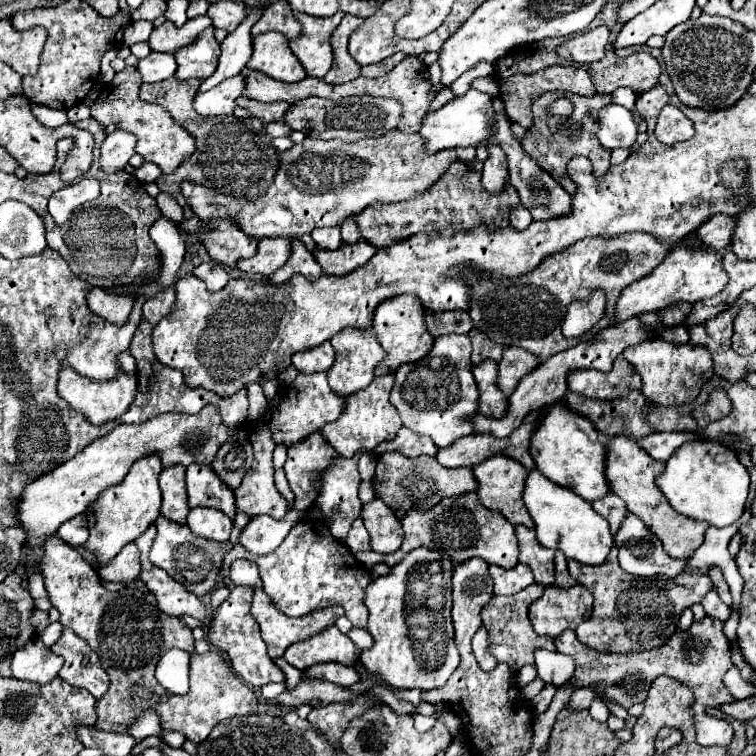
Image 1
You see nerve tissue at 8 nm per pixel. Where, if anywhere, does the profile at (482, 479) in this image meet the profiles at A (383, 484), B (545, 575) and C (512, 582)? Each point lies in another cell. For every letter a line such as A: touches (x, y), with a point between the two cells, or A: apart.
A: touches (474, 478)
B: touches (524, 525)
C: apart

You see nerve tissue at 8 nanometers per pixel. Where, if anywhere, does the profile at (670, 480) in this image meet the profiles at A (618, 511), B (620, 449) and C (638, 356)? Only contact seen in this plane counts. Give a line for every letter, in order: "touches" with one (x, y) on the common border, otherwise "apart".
A: apart
B: touches (670, 504)
C: apart

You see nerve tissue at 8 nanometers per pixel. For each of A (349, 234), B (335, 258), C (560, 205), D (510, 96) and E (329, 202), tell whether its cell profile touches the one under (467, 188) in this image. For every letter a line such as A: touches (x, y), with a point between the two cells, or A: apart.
A: touches (357, 226)
B: touches (369, 242)
C: touches (515, 190)
D: apart
E: touches (411, 197)

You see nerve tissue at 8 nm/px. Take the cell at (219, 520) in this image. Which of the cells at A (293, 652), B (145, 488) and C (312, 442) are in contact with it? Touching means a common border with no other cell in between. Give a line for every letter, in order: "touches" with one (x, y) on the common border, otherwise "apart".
A: apart
B: apart
C: apart

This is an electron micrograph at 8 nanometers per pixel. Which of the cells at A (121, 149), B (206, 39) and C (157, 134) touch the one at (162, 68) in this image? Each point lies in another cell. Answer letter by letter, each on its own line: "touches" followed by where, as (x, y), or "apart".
A: apart
B: touches (176, 64)
C: touches (139, 74)

